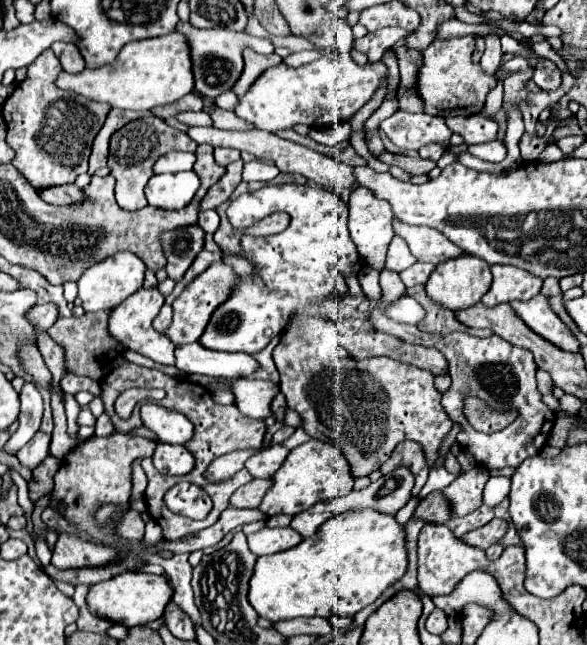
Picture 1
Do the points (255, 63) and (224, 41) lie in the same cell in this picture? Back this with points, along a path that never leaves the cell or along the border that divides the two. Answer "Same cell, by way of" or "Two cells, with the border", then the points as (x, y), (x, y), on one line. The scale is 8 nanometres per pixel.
Two cells, with the border (236, 83), (243, 73), (244, 58), (242, 53), (245, 48), (252, 48), (255, 52), (265, 56), (271, 56), (271, 54), (277, 52)

